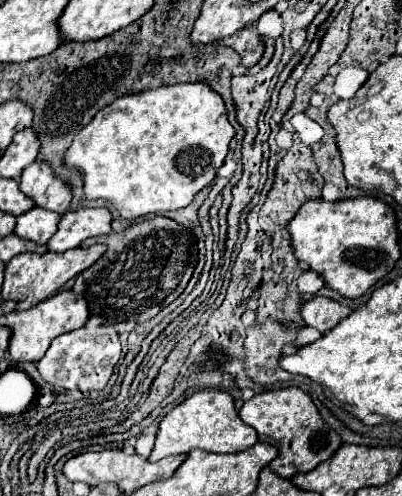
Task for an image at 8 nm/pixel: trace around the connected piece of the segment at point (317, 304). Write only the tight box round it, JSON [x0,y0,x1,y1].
[302,296,352,334]

